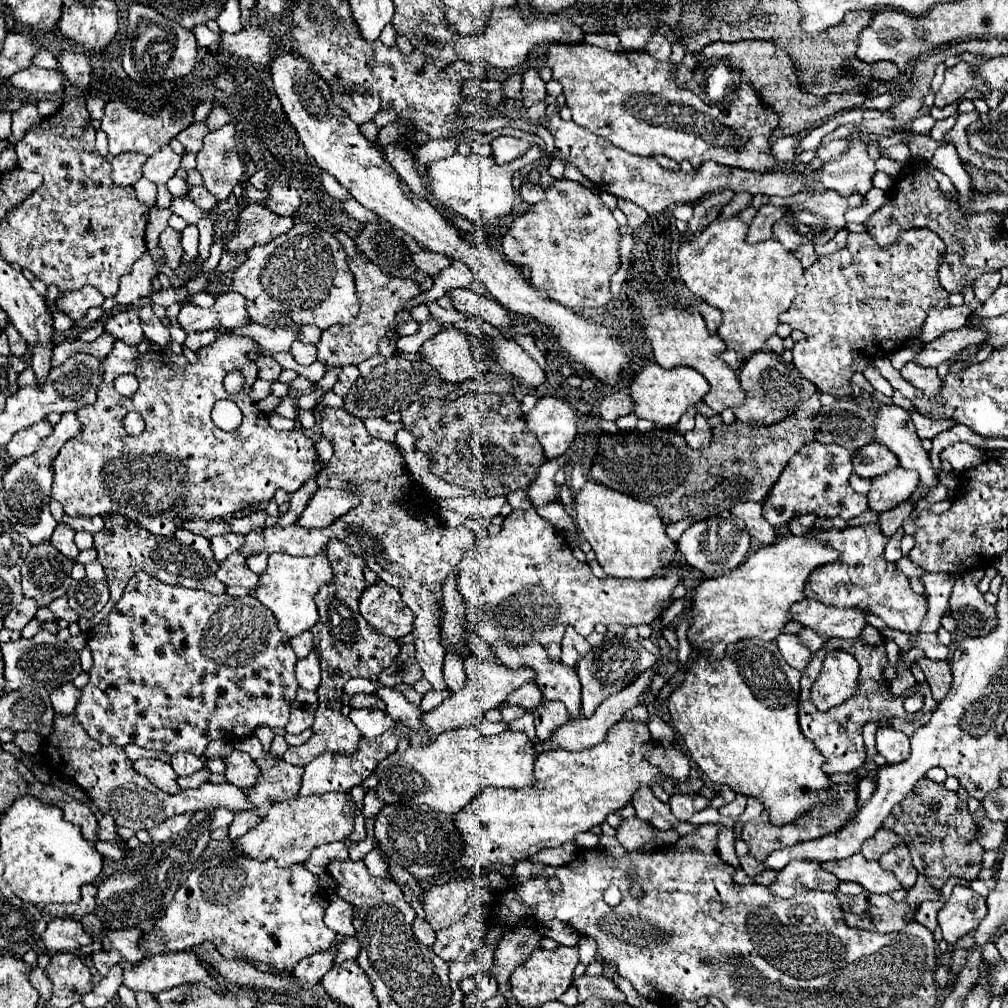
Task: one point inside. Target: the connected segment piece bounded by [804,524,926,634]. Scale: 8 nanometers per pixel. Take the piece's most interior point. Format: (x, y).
(862, 578)

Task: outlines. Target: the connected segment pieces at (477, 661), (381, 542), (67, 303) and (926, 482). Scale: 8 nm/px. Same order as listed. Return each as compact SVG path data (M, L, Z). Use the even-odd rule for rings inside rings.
M470 654L464 660L464 664L466 664L466 674L468 674L466 686L458 692L452 692L450 698L446 698L438 708L420 714L420 722L428 730L428 736L436 736L436 734L442 734L446 730L460 728L460 726L482 724L484 714L488 710L498 708L500 702L504 702L510 692L514 692L518 686L532 682L536 678L536 672L532 668L512 670L512 668L506 668L506 664L502 664L502 662L496 662L496 658L482 658L482 656Z
M324 408L320 428L322 428L322 434L334 442L334 456L330 458L326 468L318 474L318 480L316 480L318 486L320 488L344 488L344 490L356 492L360 496L360 504L324 530L304 530L300 526L278 526L276 524L276 526L266 528L264 532L250 532L244 538L244 546L240 548L240 552L244 556L252 556L252 554L260 554L260 552L268 552L268 554L284 552L284 554L292 554L292 556L314 556L314 554L322 552L332 538L346 542L354 554L358 554L366 560L368 568L374 570L380 580L384 580L386 584L394 586L400 592L404 604L414 612L416 622L414 622L412 636L414 636L414 646L416 646L416 660L424 672L424 678L432 684L432 688L446 690L446 684L442 680L444 646L440 644L440 636L438 636L438 628L436 628L436 624L440 622L436 616L436 602L442 598L442 582L446 580L446 576L450 572L458 570L458 562L462 560L464 552L472 548L474 534L472 534L472 530L468 530L464 526L458 526L458 528L444 526L440 522L440 518L436 516L436 506L434 506L432 498L428 498L428 500L424 498L424 502L420 506L418 498L414 496L414 480L412 480L410 472L406 470L402 454L392 444L370 436L366 426L360 420L356 420L342 408ZM404 498L406 498L406 504L412 504L412 508L414 508L412 514L406 514L400 508Z
M84 286L84 288L78 290L78 292L66 292L66 296L60 294L58 300L56 300L58 308L60 308L66 316L70 316L72 320L84 318L86 312L88 312L88 308L92 308L92 306L102 306L102 302L104 302L102 294L100 294L96 288L92 288L92 286Z
M892 404L892 406L882 406L882 408L878 408L878 412L876 412L876 416L874 416L874 426L876 426L874 442L888 446L888 448L898 456L902 468L918 470L918 474L920 474L920 486L918 486L918 488L924 488L924 492L914 490L914 492L912 492L912 498L916 498L916 500L926 498L926 496L938 486L938 476L936 476L936 470L934 470L932 464L930 464L928 452L922 448L922 442L920 442L916 430L914 430L914 422L912 422L910 414L908 414L904 408L898 408L898 406L894 406L894 404Z

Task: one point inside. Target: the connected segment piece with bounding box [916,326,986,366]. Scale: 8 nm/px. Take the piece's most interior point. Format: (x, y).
(942, 348)

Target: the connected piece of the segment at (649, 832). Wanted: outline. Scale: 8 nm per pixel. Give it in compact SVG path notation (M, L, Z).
M630 818L624 820L622 826L616 830L616 838L627 852L637 852L638 846L654 840L654 828L640 818Z

